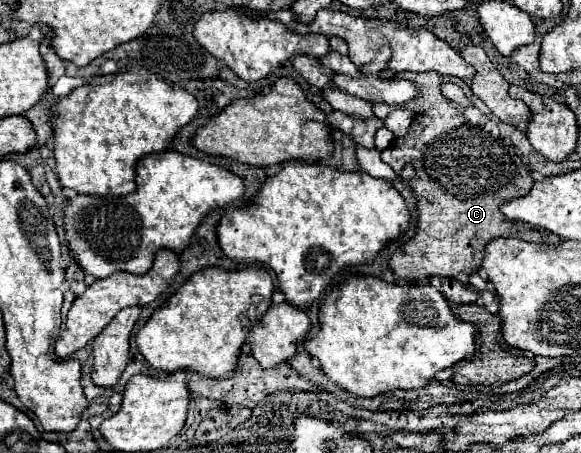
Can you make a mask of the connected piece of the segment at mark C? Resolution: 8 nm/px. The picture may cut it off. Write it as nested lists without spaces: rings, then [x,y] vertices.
[[[434,71],[428,73],[396,73],[396,79],[408,79],[416,83],[420,89],[420,97],[416,101],[405,105],[407,109],[416,111],[416,117],[408,129],[408,135],[394,139],[384,151],[382,151],[382,161],[388,163],[398,175],[402,173],[404,165],[414,165],[414,177],[408,181],[412,187],[412,193],[416,197],[416,207],[418,207],[418,231],[414,237],[398,249],[392,259],[390,259],[390,269],[396,277],[406,279],[406,281],[420,281],[428,279],[432,275],[440,277],[456,277],[458,273],[476,273],[482,263],[482,251],[484,245],[496,237],[518,237],[530,243],[560,243],[558,235],[552,235],[552,241],[548,241],[550,233],[534,229],[530,225],[516,225],[514,221],[508,221],[500,213],[500,205],[504,201],[510,201],[514,197],[526,195],[534,181],[530,177],[530,169],[522,163],[522,159],[510,151],[510,147],[504,147],[500,137],[492,137],[488,131],[482,127],[470,125],[464,115],[458,113],[456,105],[462,107],[472,107],[472,101],[466,97],[466,93],[454,85],[454,83],[442,83],[440,87],[440,75]]]

